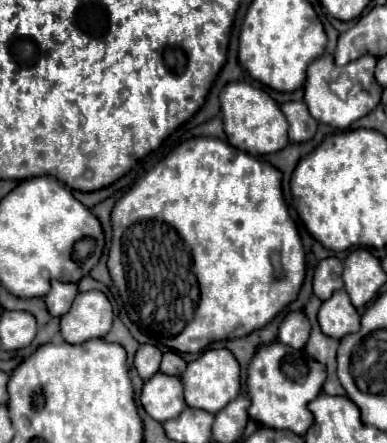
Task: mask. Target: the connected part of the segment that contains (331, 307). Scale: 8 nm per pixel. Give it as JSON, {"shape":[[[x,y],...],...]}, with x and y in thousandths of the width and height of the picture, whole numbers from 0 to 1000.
{"shape":[[[868,655],[842,682],[832,682],[822,704],[827,740],[842,758],[889,763],[894,754],[930,745],[930,713],[910,691],[894,655]]]}

